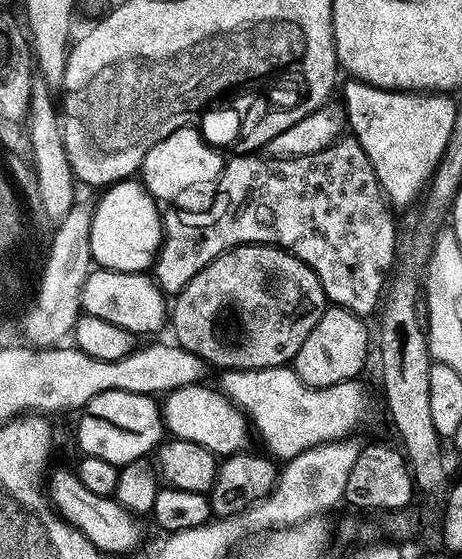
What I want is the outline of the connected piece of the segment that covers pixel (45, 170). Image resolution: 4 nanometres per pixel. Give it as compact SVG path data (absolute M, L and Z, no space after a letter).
M37 79L30 95L30 111L28 113L27 130L32 142L31 156L33 166L38 174L41 199L46 210L53 219L64 218L74 206L77 199L75 193L74 173L64 149L61 121L57 112L57 105L51 97L52 90L41 79Z

